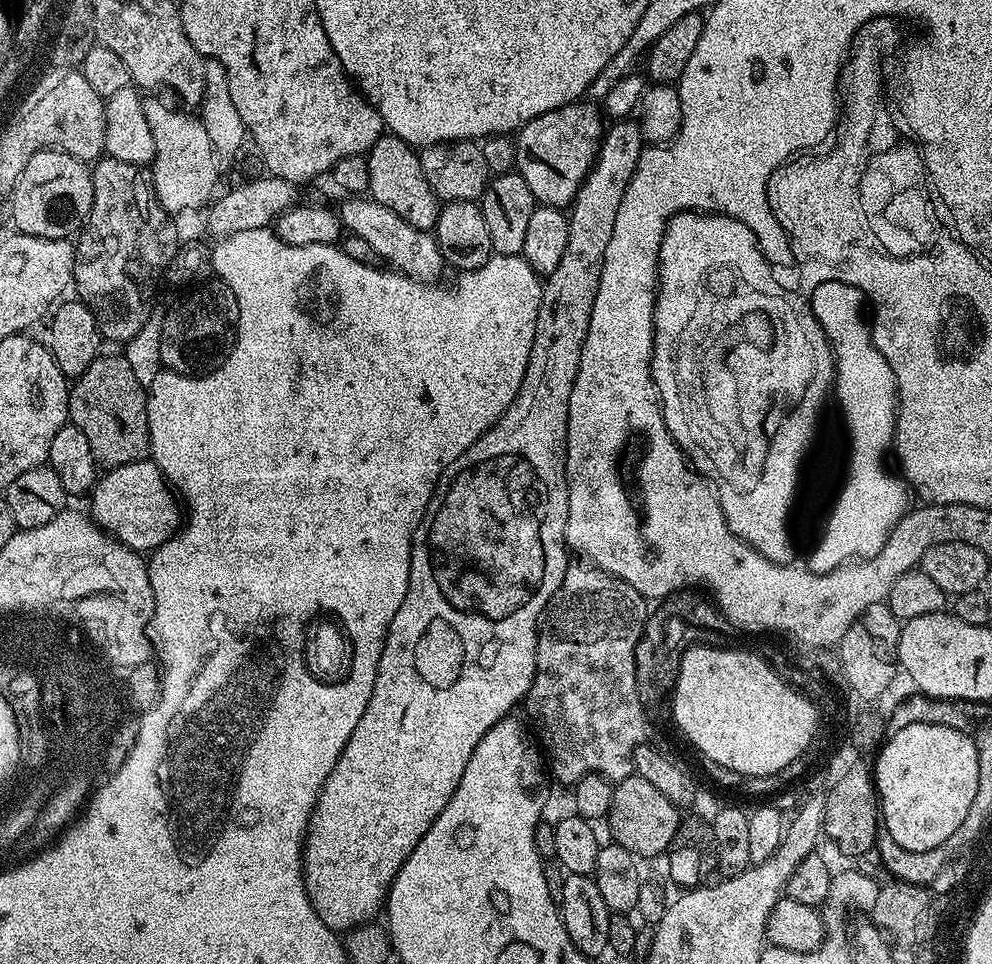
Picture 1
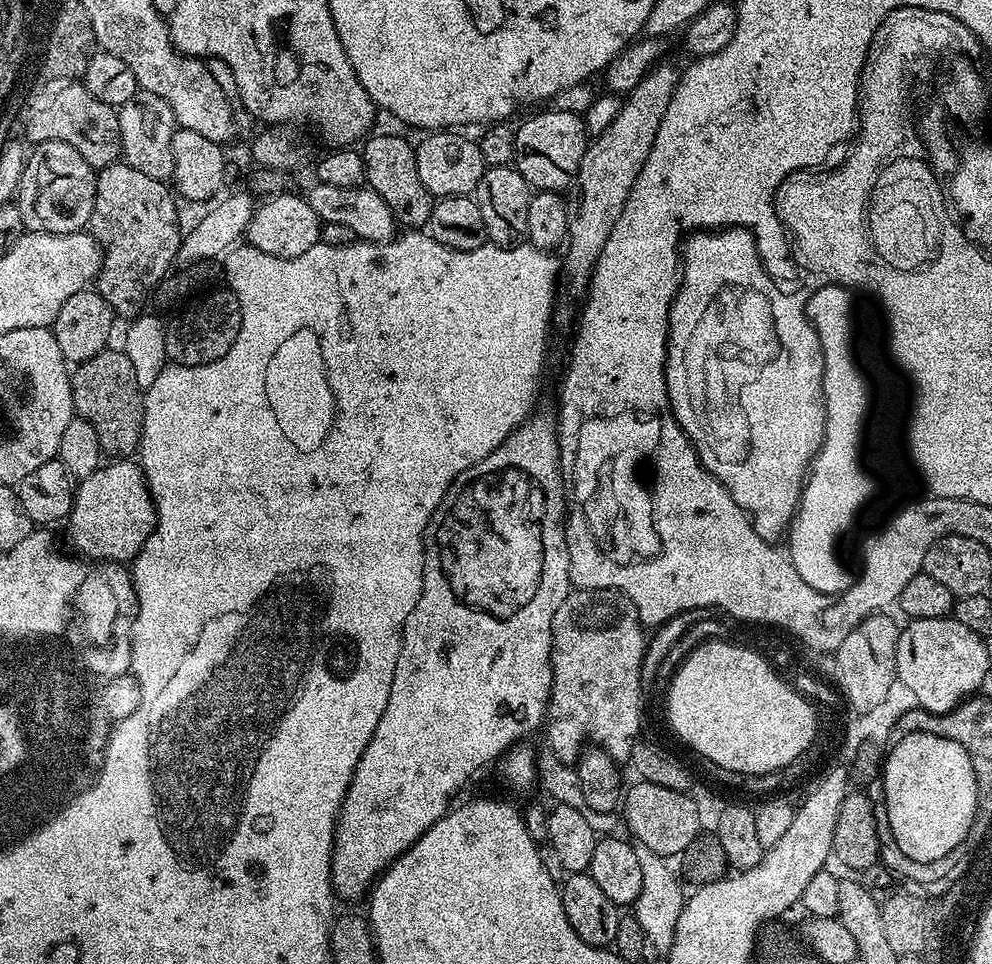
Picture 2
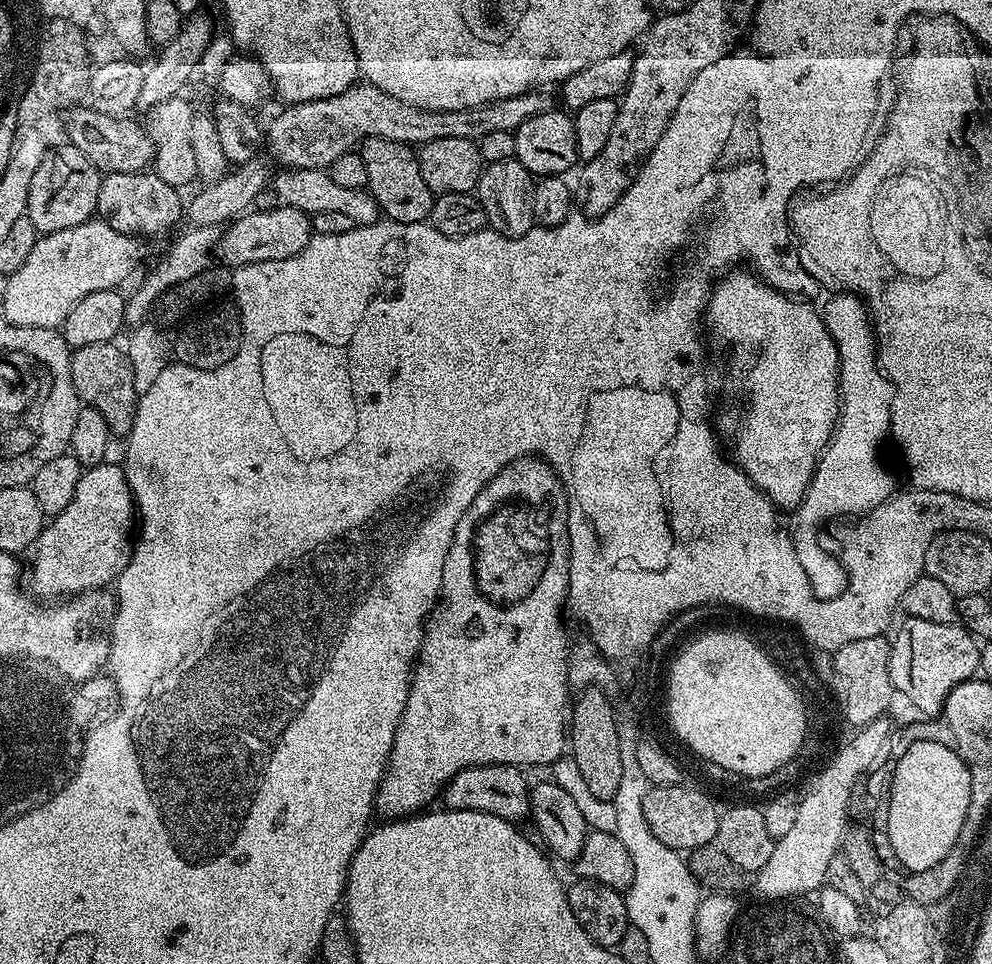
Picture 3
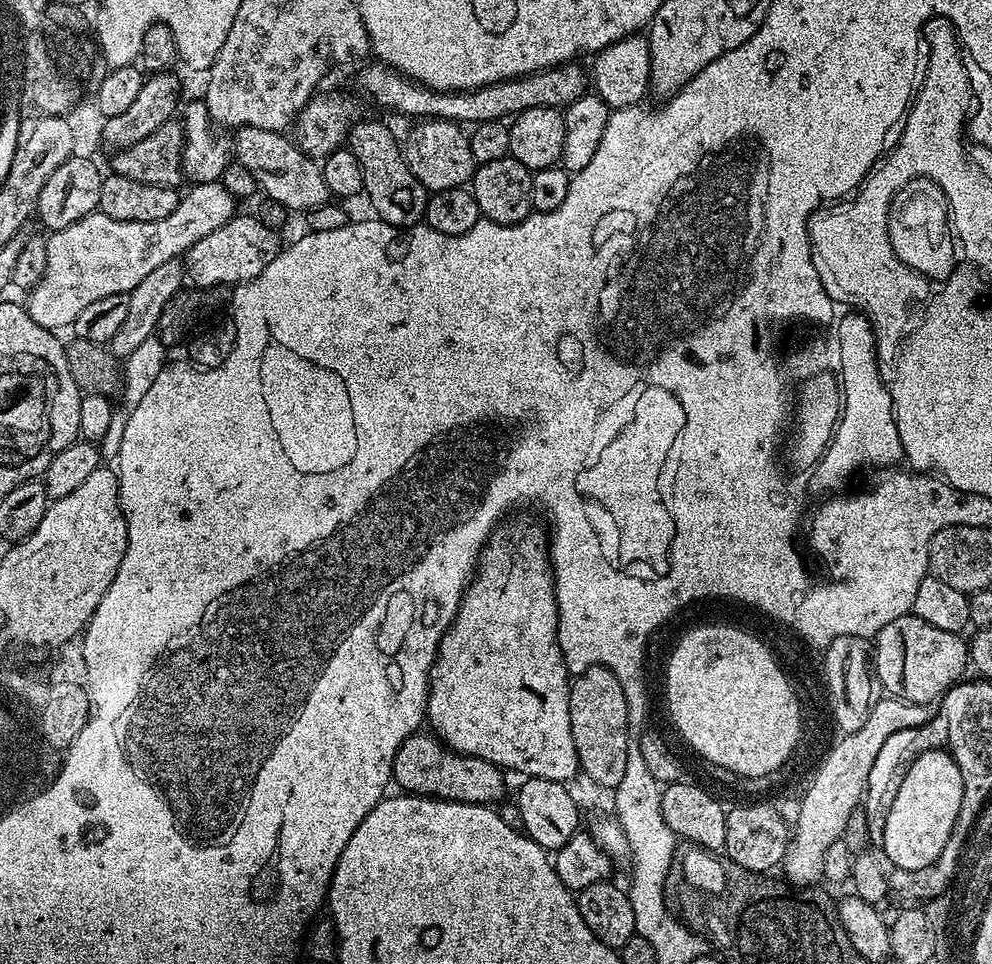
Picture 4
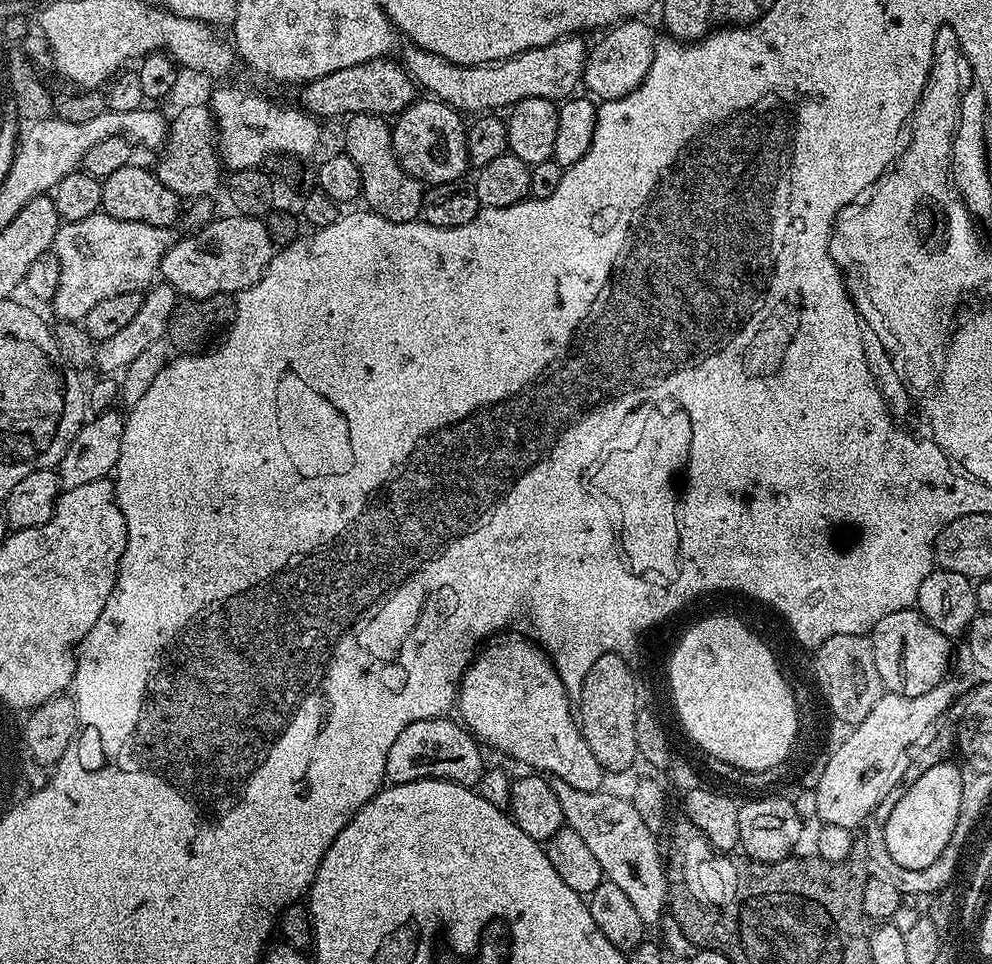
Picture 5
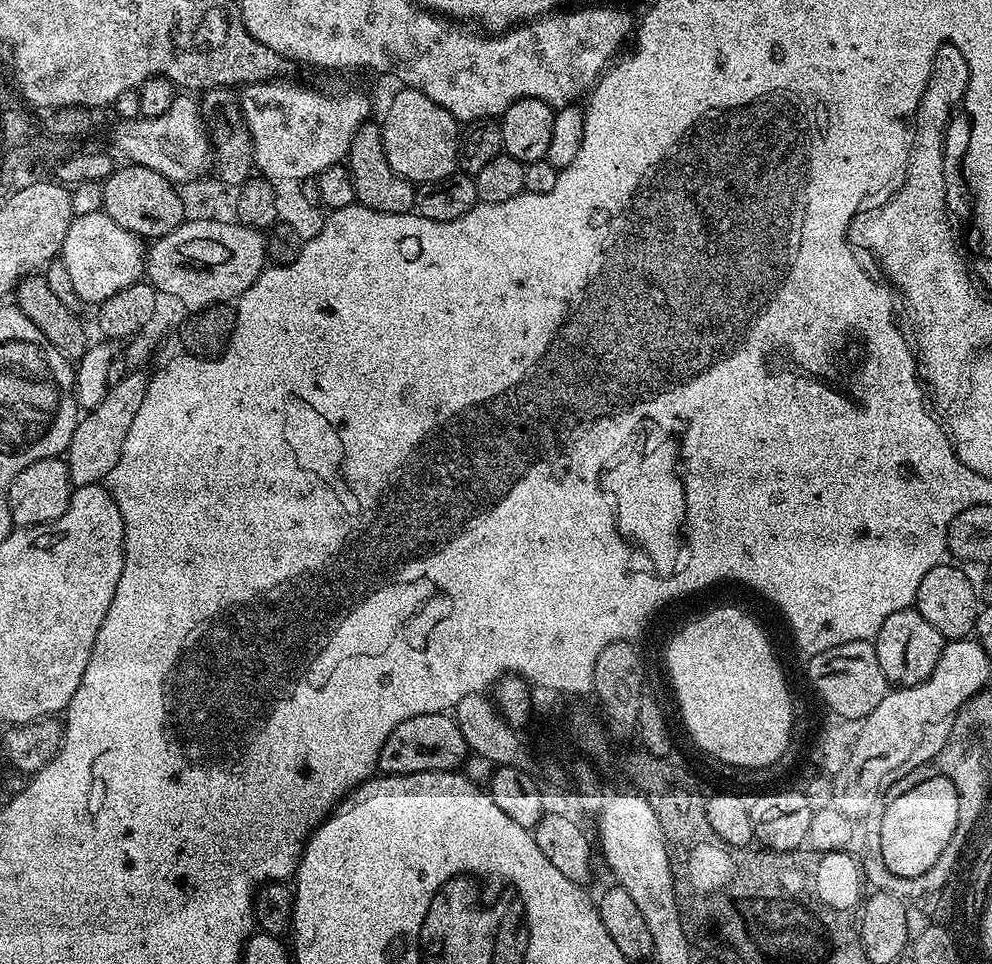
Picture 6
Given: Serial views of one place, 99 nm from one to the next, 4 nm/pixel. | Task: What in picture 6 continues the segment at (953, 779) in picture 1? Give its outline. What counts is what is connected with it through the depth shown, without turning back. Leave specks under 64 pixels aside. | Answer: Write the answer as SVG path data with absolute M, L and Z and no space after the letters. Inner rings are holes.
M932 774L889 801L880 812L882 859L894 875L912 879L930 871L950 842L958 822L958 792L947 775Z

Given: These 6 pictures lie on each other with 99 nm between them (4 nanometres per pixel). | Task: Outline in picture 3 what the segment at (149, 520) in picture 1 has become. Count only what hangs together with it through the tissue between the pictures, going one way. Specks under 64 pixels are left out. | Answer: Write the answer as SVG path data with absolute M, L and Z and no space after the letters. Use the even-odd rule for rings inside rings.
M95 464L81 471L78 490L74 490L70 506L45 523L31 549L32 573L26 576L31 595L44 602L56 602L61 598L96 592L107 584L109 587L133 560L137 520L136 502L121 465Z

